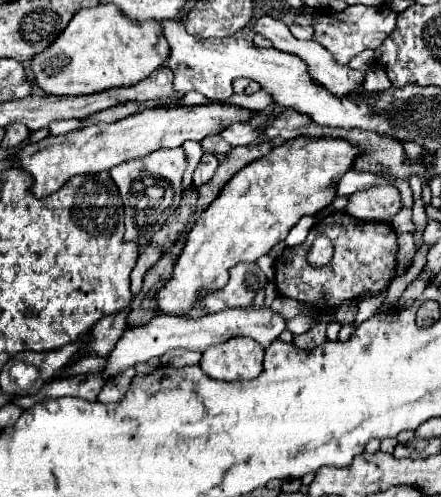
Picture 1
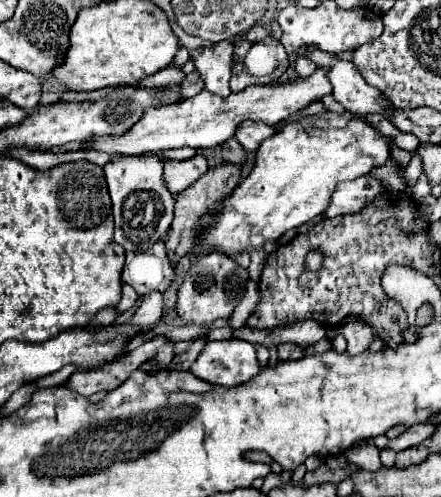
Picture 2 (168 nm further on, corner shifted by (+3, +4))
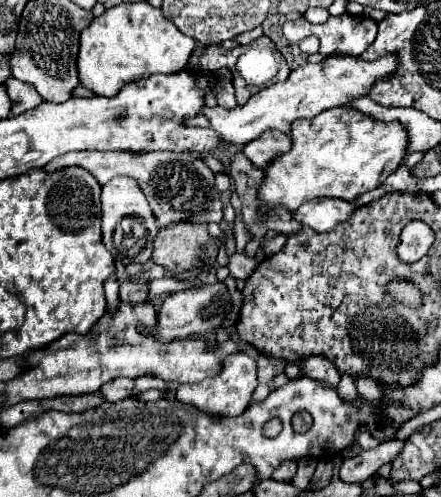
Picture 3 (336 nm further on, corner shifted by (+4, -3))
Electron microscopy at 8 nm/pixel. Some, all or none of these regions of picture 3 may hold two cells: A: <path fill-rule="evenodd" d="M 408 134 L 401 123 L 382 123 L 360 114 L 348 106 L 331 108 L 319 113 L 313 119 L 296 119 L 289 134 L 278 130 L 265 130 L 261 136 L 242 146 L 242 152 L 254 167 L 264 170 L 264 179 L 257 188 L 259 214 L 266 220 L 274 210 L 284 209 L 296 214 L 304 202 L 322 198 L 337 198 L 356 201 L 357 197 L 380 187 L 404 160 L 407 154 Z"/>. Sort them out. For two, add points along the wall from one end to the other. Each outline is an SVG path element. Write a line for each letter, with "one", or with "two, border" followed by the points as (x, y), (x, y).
A: two, border (288, 134), (289, 148), (277, 154), (264, 169)

